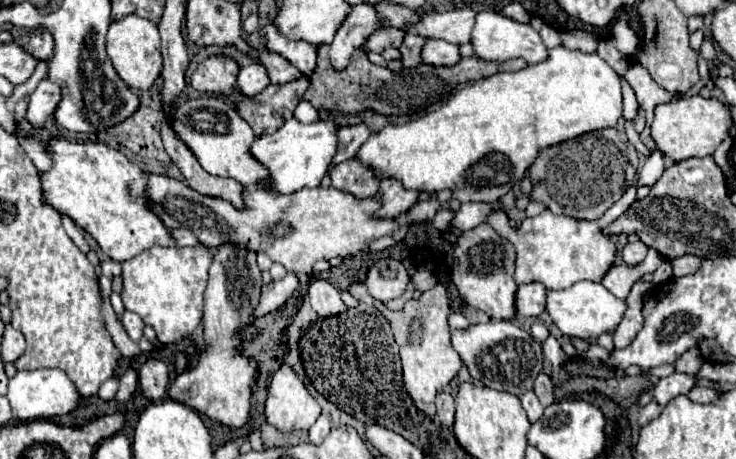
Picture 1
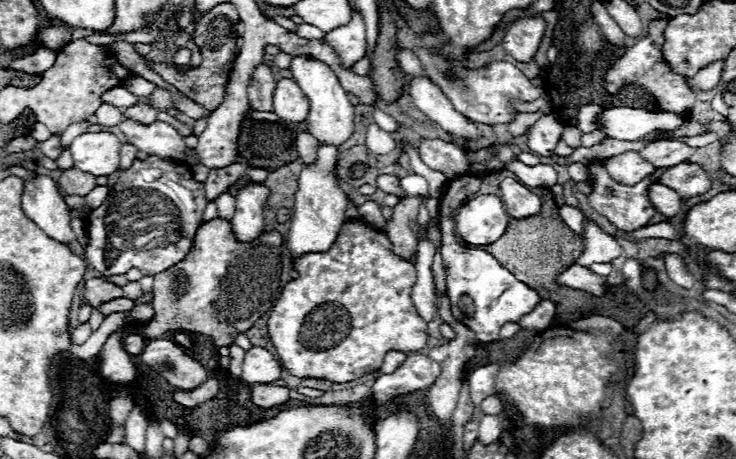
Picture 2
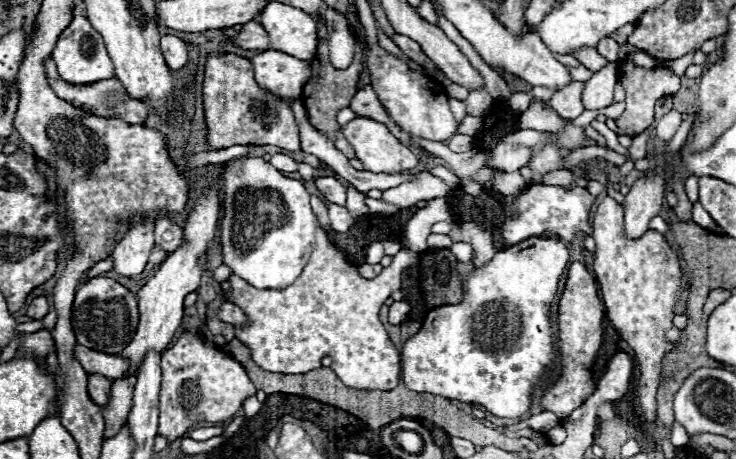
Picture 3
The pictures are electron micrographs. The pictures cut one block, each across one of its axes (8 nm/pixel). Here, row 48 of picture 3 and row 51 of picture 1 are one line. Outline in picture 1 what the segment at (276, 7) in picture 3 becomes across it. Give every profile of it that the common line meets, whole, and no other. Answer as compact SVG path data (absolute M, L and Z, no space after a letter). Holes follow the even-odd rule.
M272 22L262 28L264 32L264 44L268 50L284 56L286 60L290 60L304 76L310 76L314 66L316 66L316 46L308 44L308 42L292 42L288 38L284 38L276 26L272 26Z

